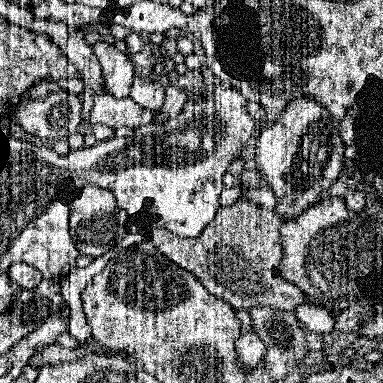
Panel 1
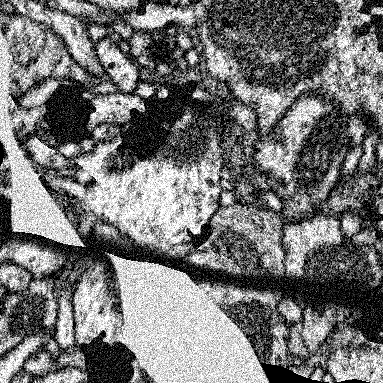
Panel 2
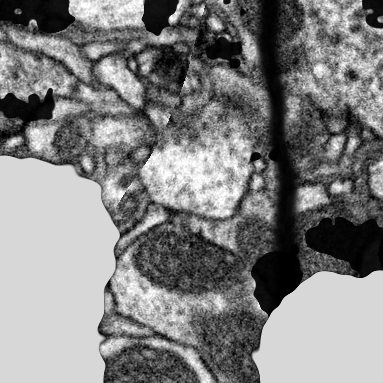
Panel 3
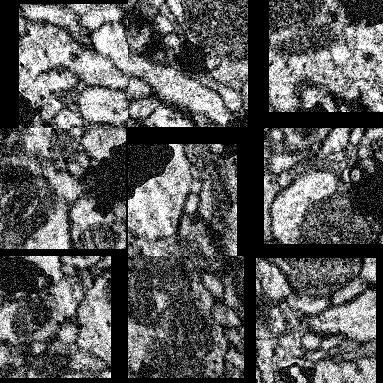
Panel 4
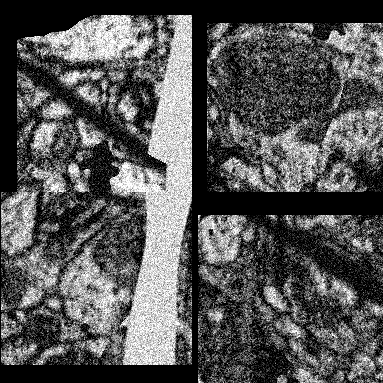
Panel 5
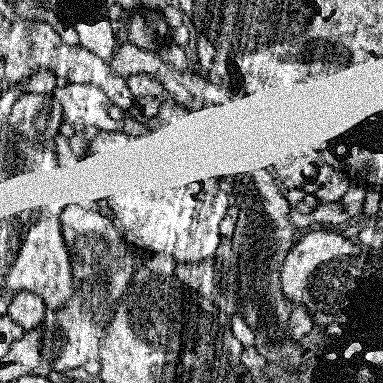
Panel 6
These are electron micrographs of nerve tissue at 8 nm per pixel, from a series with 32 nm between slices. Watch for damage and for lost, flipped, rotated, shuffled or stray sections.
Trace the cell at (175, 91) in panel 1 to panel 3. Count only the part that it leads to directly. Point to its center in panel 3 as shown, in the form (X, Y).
(190, 103)

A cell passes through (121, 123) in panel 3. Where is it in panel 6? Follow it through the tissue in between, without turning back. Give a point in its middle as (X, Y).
(82, 104)

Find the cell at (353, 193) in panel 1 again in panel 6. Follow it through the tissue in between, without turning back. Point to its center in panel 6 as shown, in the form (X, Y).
(373, 237)

